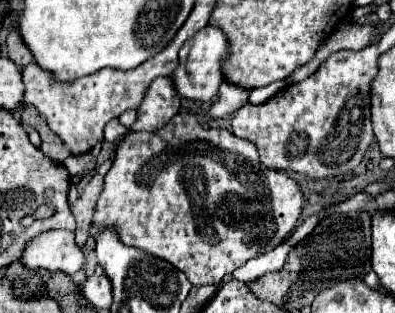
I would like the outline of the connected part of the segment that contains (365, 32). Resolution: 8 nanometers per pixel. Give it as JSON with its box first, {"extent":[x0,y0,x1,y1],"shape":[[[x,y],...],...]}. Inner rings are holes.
{"extent":[289,22,377,82],"shape":[[[357,22],[351,24],[351,26],[345,26],[345,28],[339,28],[337,32],[333,32],[321,46],[319,50],[315,52],[315,56],[303,64],[301,68],[297,68],[289,80],[291,82],[301,82],[305,78],[309,78],[311,74],[315,74],[319,70],[319,66],[333,54],[333,52],[339,52],[339,50],[361,50],[365,46],[369,46],[371,38],[377,34],[377,28],[371,26],[371,24],[363,24],[359,26]]]}

